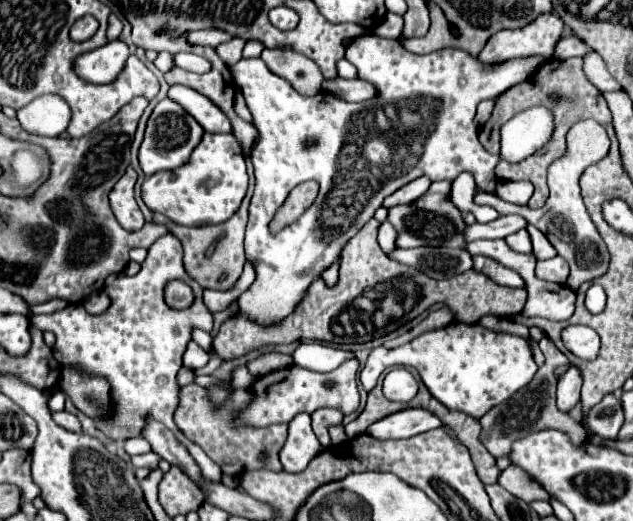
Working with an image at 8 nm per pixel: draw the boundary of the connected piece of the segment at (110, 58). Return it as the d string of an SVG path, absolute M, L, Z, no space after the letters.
M120 38L110 40L106 46L96 48L78 56L76 72L80 78L92 84L110 84L116 80L120 70L124 68L126 58L130 56L126 42Z

